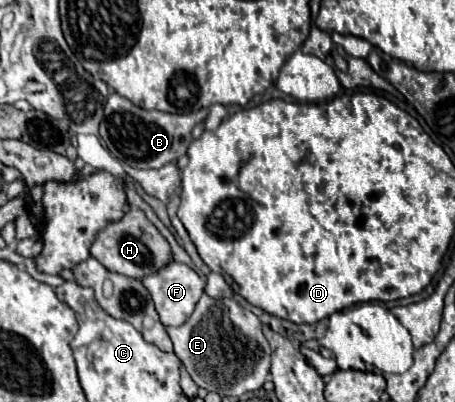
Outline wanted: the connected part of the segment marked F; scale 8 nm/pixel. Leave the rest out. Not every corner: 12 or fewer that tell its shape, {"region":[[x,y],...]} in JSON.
{"region":[[169,263],[143,285],[165,327],[183,325],[205,281]]}

